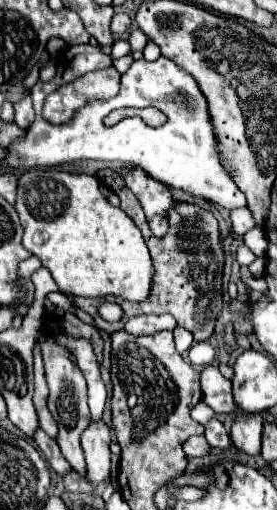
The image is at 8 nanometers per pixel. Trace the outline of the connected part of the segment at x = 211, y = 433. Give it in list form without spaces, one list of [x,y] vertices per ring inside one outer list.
[[[211,419],[211,421],[205,423],[205,437],[207,437],[207,441],[209,441],[213,447],[221,447],[223,451],[231,447],[229,433],[227,433],[227,429],[223,427],[223,423],[217,421],[217,419]]]

